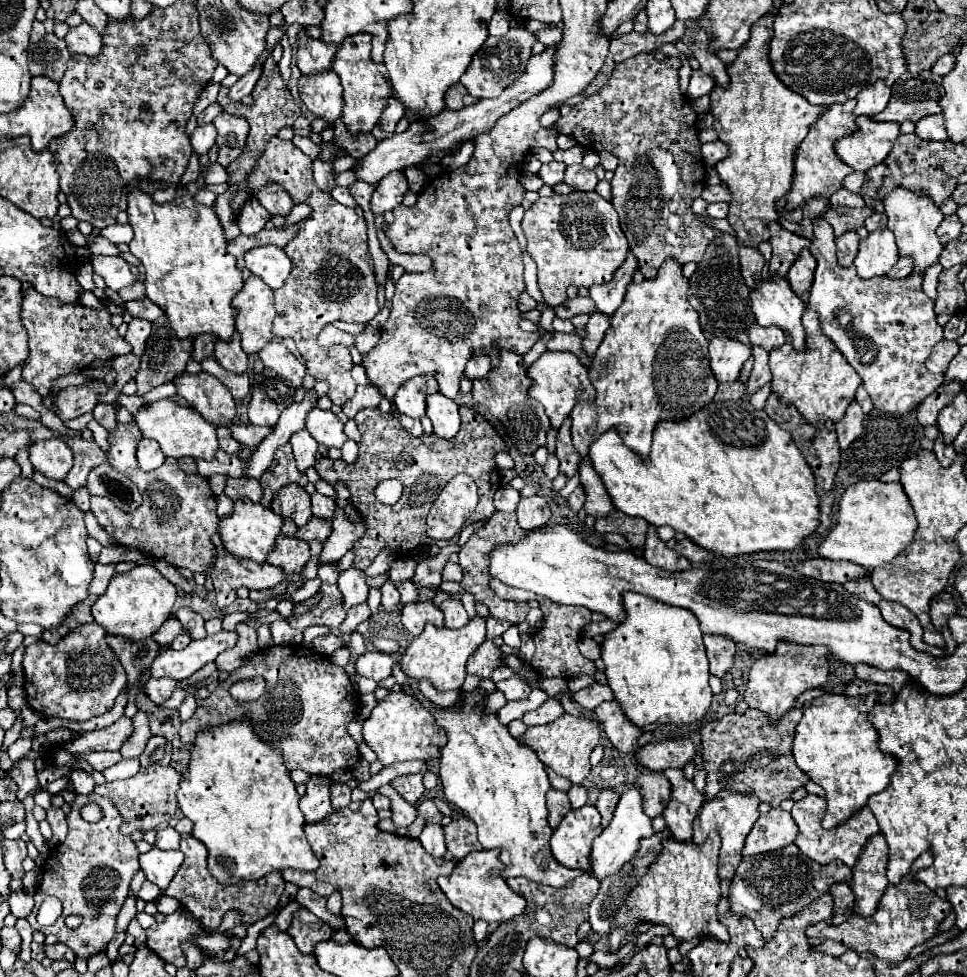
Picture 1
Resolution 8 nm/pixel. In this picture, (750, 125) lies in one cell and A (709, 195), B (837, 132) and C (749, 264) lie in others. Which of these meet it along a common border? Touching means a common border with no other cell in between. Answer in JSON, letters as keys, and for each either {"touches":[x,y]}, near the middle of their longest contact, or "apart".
{"A":{"touches":[730,193]},"B":{"touches":[795,152]},"C":{"touches":[748,245]}}

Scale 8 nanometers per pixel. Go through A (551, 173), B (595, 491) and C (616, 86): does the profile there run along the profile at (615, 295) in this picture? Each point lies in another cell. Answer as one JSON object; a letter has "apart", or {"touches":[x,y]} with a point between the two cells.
{"A":"apart","B":{"touches":[623,299]},"C":{"touches":[635,257]}}

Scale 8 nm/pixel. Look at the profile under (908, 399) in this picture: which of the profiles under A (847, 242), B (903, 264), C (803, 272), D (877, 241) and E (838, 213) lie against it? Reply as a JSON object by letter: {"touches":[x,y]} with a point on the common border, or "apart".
{"A":{"touches":[836,256]},"B":{"touches":[899,278]},"C":{"touches":[815,267]},"D":{"touches":[865,278]},"E":{"touches":[830,226]}}

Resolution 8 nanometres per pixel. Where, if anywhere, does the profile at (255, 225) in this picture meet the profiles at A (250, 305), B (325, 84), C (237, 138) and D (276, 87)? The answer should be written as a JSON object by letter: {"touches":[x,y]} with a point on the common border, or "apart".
{"A":"apart","B":"apart","C":"apart","D":{"touches":[241,207]}}

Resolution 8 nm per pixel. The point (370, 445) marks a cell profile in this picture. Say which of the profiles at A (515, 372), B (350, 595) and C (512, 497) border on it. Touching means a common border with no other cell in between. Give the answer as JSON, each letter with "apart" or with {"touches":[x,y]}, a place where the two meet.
{"A":{"touches":[506,445]},"B":{"touches":[357,567]},"C":{"touches":[492,499]}}

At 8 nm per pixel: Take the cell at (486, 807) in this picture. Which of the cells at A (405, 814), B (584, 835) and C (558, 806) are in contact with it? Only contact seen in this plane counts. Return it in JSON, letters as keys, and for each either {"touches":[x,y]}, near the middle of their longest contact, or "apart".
{"A":"apart","B":{"touches":[557,860]},"C":{"touches":[547,811]}}

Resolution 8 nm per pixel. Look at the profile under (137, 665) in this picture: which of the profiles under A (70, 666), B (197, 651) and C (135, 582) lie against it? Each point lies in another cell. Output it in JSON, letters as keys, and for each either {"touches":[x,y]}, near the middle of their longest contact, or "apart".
{"A":{"touches":[118,658]},"B":{"touches":[153,660]},"C":{"touches":[127,638]}}

